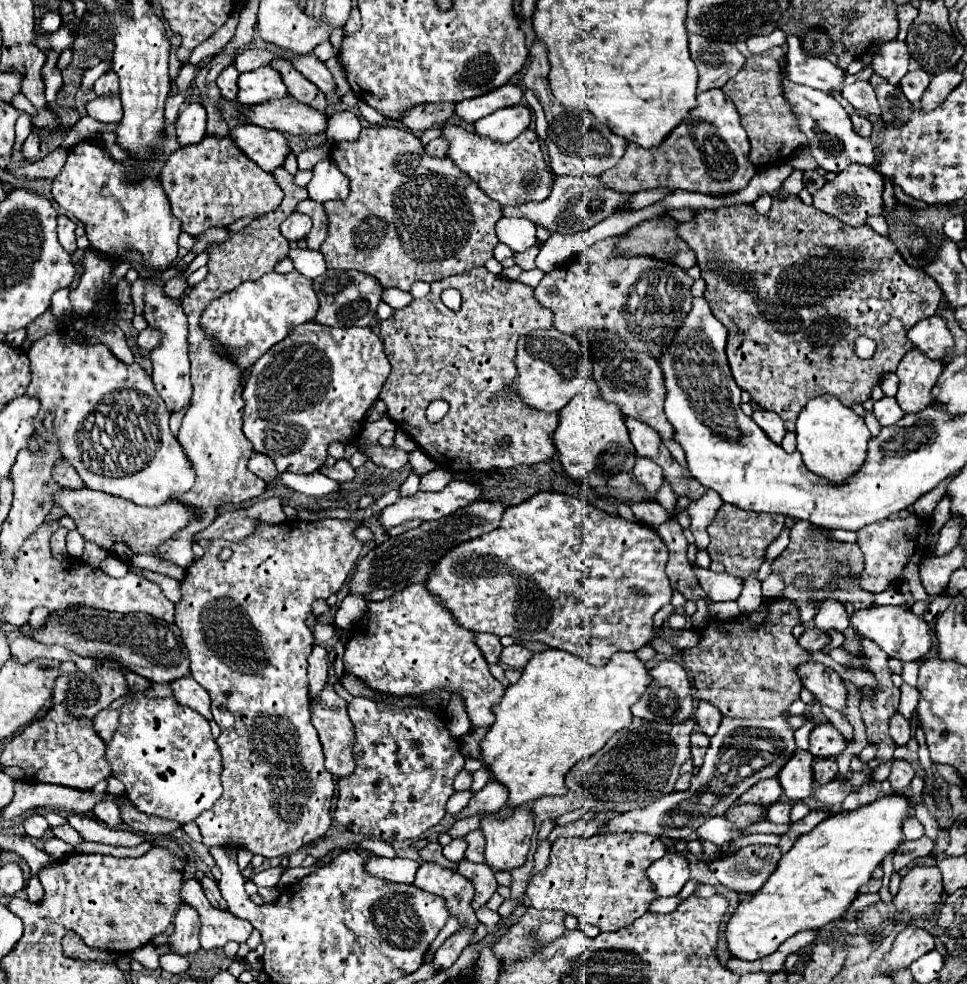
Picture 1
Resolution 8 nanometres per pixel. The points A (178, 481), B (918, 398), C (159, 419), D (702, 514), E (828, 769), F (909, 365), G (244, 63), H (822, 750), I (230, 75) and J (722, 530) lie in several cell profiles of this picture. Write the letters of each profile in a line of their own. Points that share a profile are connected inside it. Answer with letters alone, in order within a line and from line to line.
A C
B F
D
E
G
H
I
J

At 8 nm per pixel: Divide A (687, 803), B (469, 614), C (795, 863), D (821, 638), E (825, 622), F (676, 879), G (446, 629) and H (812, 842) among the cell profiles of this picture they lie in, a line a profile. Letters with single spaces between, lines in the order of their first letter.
A
B
C H
D
E
F
G

